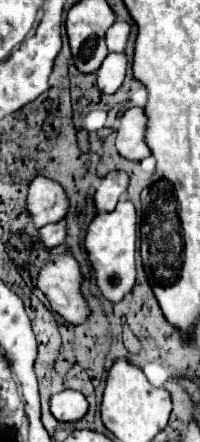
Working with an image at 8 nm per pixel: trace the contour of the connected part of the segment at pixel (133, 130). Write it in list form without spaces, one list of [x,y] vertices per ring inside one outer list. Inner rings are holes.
[[[130,107],[124,111],[116,135],[116,149],[132,161],[142,161],[150,155],[150,147],[146,145],[146,113],[142,107]]]

